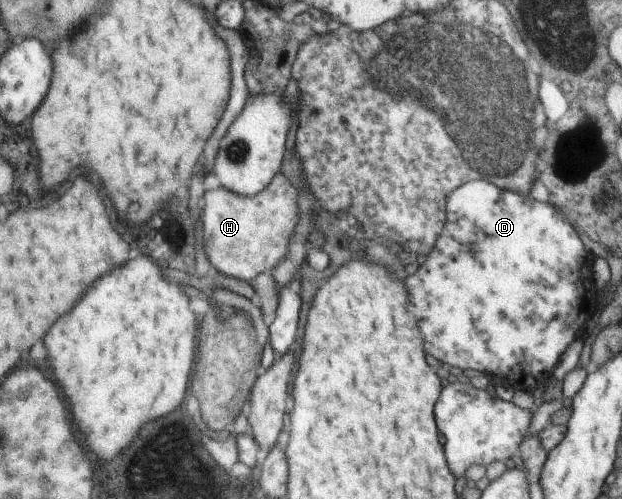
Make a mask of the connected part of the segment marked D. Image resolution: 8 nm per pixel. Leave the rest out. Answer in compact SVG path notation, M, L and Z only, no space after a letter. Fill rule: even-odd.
M485 180L467 182L448 190L446 195L445 227L431 253L427 255L425 263L418 267L414 275L409 275L405 281L405 289L409 295L409 313L419 323L419 329L421 329L421 335L425 341L425 351L429 355L433 355L435 359L439 359L441 363L459 367L463 371L475 369L485 375L491 373L495 377L499 376L503 385L511 386L515 390L533 390L541 386L545 387L545 383L549 381L554 369L560 363L561 355L573 341L577 340L579 329L587 321L587 315L589 315L587 297L595 291L591 268L593 258L581 241L577 229L568 220L568 216L562 211L562 208L554 204L539 202L531 196L525 197L511 190L499 189Z

